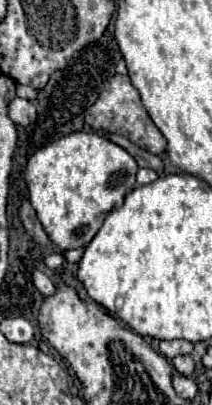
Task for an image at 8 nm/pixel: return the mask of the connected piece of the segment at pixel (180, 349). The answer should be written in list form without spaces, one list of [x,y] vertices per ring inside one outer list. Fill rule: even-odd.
[[[169,340],[169,342],[159,342],[159,352],[163,356],[167,356],[169,360],[173,360],[179,354],[191,354],[193,352],[193,344],[187,340]]]

